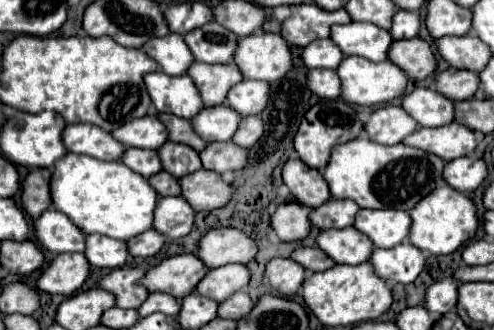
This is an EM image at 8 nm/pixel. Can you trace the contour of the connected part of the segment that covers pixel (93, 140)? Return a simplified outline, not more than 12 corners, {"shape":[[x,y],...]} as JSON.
{"shape":[[94,124],[66,126],[68,152],[122,160],[126,146]]}

